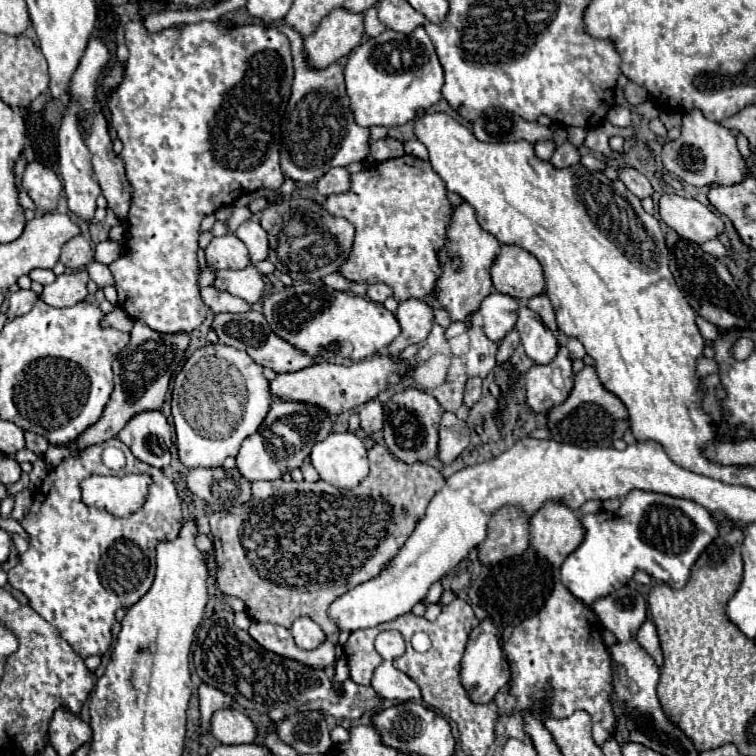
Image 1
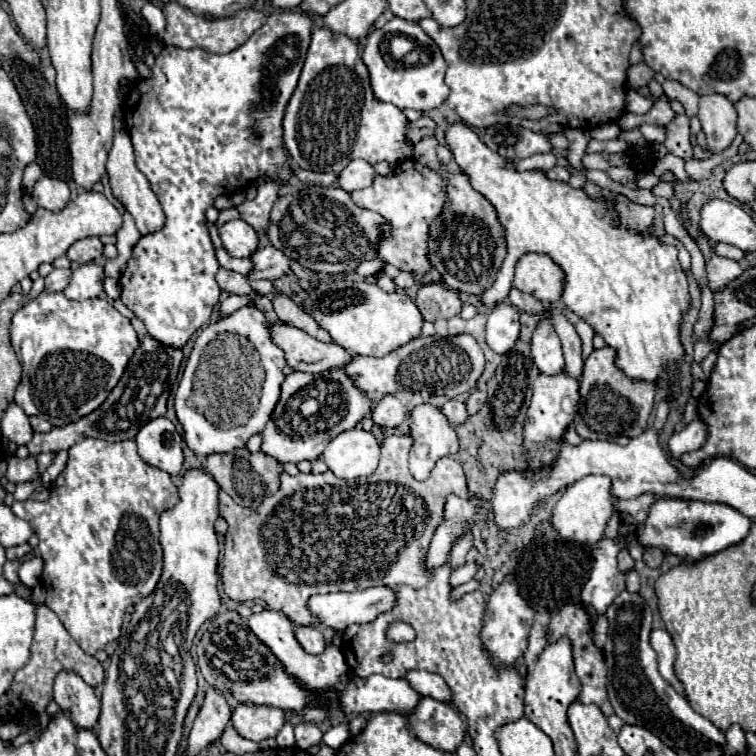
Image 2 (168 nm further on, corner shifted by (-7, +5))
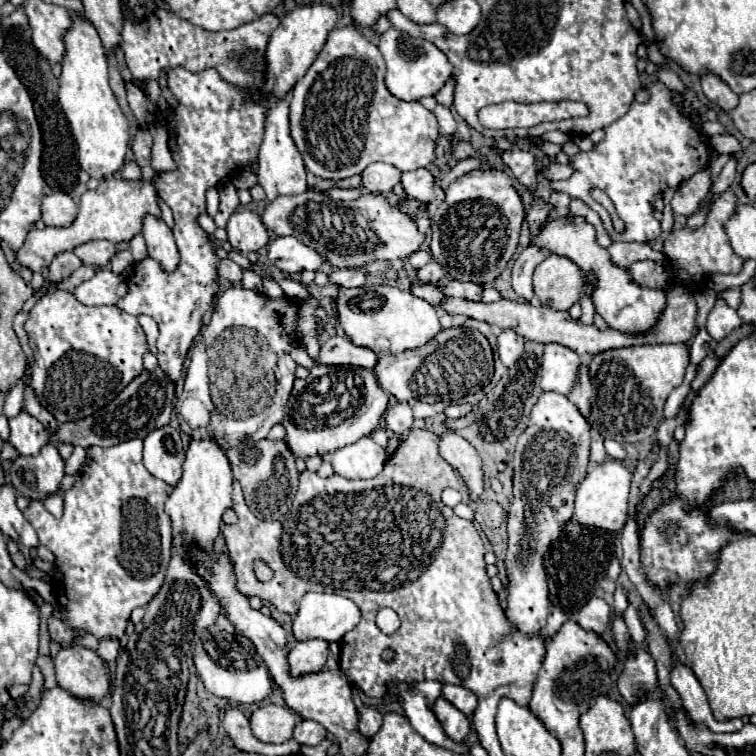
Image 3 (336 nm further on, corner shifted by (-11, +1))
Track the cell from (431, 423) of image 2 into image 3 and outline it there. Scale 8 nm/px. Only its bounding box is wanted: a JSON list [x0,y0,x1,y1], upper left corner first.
[438,429,482,499]

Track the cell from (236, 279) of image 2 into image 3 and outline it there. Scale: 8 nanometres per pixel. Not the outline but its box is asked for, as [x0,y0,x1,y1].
[218,259,242,283]

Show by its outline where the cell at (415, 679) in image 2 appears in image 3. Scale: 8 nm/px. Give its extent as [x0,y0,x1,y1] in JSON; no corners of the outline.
[442,683,476,715]

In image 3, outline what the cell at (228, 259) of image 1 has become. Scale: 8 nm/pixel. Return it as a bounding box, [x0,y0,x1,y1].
[228,211,268,253]

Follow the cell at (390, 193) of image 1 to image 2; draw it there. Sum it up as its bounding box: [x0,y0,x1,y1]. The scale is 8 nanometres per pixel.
[352,159,446,275]

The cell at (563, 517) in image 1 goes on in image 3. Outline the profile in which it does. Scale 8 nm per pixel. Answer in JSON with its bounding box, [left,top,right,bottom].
[572,461,632,533]

